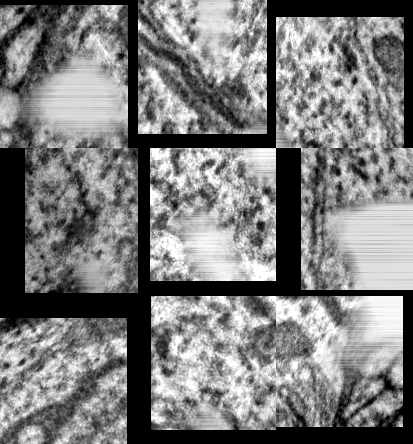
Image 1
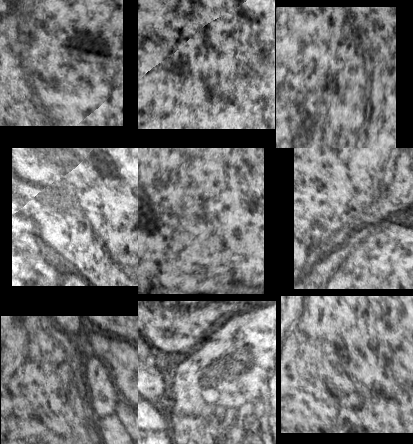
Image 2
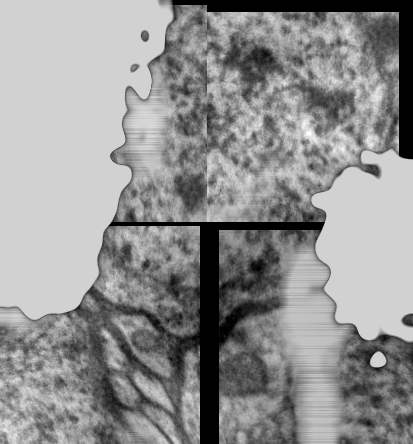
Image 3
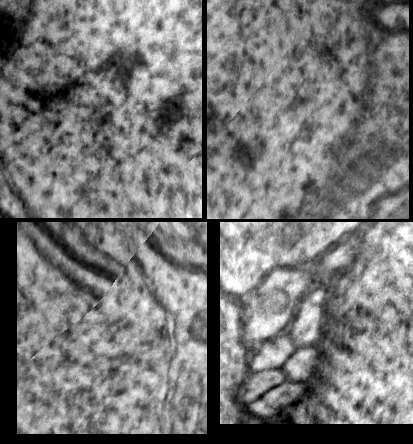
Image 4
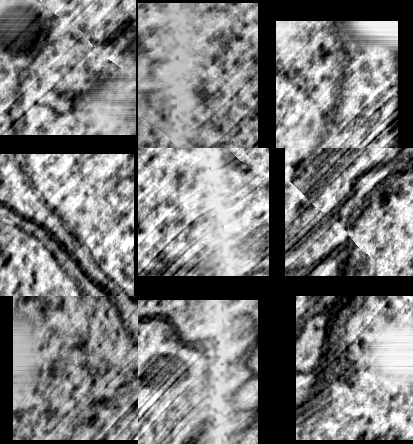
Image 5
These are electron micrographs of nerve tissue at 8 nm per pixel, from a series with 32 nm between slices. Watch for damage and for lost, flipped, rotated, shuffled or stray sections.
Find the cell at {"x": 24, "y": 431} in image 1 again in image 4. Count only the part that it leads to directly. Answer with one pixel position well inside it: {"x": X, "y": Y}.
{"x": 342, "y": 256}

